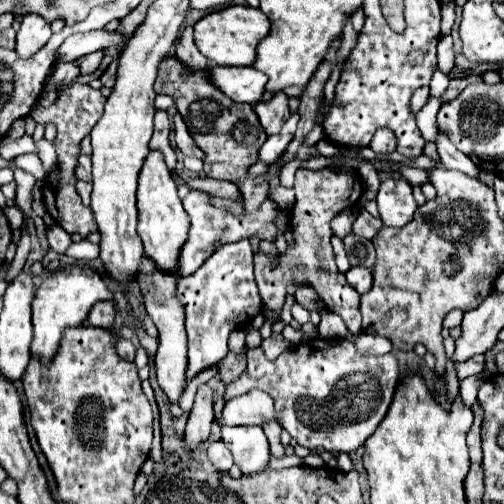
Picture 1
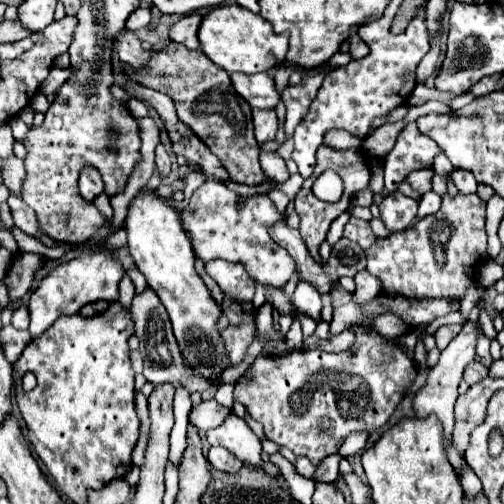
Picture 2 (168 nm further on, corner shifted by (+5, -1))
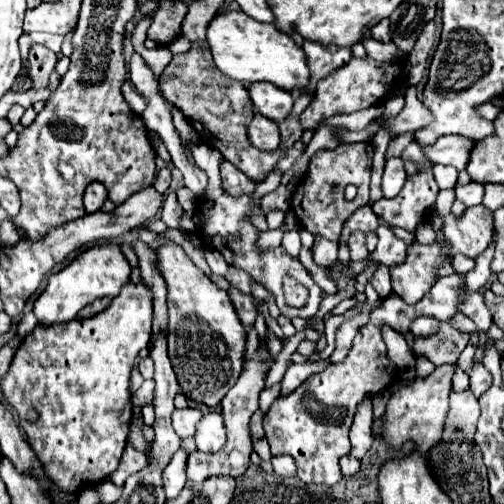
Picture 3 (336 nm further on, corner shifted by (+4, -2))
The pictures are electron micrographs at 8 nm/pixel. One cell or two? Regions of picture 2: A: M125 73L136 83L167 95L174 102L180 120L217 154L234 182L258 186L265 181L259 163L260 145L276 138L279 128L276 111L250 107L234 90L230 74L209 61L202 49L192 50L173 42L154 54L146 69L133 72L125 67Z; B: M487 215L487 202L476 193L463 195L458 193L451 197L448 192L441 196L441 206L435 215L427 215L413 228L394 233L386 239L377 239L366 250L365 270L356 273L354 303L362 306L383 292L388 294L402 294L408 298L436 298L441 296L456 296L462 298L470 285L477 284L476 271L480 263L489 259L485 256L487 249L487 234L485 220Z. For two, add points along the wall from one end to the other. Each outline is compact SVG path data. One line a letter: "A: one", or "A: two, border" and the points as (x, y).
A: two, border (253, 108), (252, 130), (255, 139), (260, 144)
B: two, border (365, 270), (374, 274), (379, 279), (384, 291)

